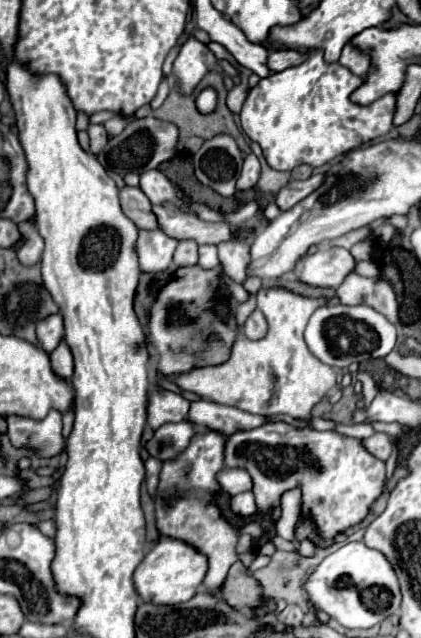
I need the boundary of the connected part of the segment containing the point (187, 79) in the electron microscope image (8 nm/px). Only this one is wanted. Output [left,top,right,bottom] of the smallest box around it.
[173,36,211,94]

